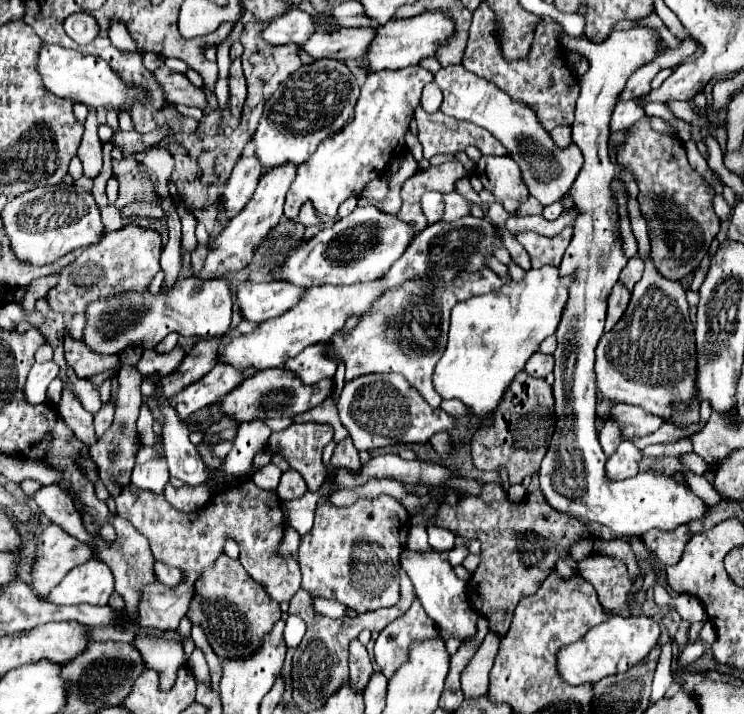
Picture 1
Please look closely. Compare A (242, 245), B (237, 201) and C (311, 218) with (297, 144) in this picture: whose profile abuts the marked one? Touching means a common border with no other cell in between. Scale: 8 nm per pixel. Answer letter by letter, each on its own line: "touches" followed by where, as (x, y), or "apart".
A: touches (282, 164)
B: touches (259, 162)
C: apart

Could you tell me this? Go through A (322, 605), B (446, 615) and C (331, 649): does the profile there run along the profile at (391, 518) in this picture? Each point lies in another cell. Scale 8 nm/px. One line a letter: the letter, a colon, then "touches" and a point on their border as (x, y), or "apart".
A: touches (333, 600)
B: touches (400, 556)
C: touches (391, 605)

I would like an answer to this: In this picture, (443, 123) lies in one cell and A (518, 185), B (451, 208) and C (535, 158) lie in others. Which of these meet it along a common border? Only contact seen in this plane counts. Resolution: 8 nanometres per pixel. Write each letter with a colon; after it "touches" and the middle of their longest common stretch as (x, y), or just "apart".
A: touches (495, 155)
B: apart
C: touches (479, 126)

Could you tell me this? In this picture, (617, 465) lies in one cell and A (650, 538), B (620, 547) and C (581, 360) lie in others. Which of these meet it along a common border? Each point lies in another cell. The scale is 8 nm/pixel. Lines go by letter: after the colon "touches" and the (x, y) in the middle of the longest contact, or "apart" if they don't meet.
A: apart
B: apart
C: touches (616, 480)

